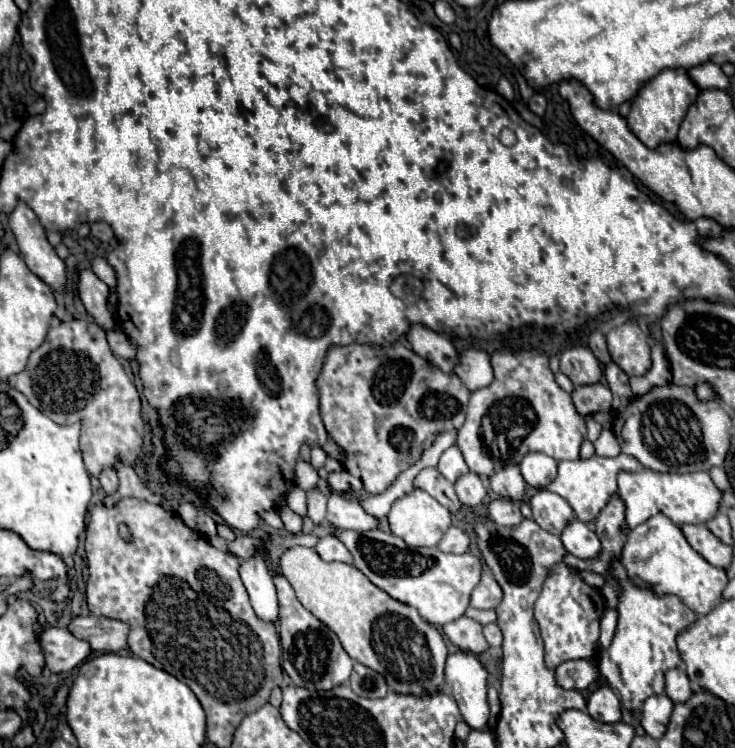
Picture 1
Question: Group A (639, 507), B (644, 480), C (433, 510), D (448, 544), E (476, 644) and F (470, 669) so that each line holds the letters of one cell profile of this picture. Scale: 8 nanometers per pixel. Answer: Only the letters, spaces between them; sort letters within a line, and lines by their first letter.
A B
C
D
E
F

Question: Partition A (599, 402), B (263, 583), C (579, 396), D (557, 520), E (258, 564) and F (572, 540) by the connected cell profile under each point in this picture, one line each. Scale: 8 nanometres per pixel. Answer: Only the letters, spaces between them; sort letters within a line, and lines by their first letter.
A C
B E
D
F

